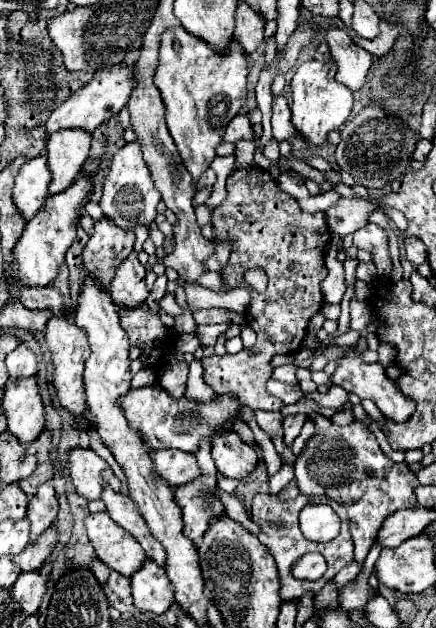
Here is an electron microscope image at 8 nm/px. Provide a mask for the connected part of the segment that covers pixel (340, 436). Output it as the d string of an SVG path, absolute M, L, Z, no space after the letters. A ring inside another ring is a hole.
M358 420L350 426L332 424L328 430L310 438L296 460L296 480L302 494L308 496L328 496L340 502L350 516L350 534L354 540L354 560L360 570L364 570L364 560L376 542L378 530L384 520L402 508L416 506L414 490L420 486L416 474L408 470L408 466L394 464L386 458L378 446L378 440L372 432L368 432ZM366 470L376 470L374 476L368 476Z

